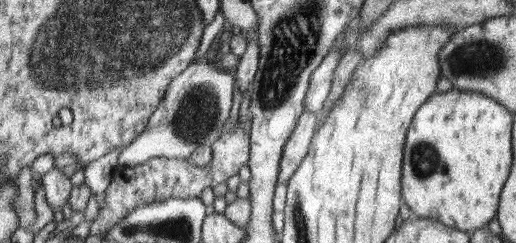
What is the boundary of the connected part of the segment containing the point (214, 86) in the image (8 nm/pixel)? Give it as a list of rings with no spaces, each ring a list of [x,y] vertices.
[[[206,55],[193,61],[168,84],[145,129],[118,154],[118,166],[134,167],[155,156],[190,160],[199,145],[212,148],[229,122],[234,82],[233,71],[215,68]]]

